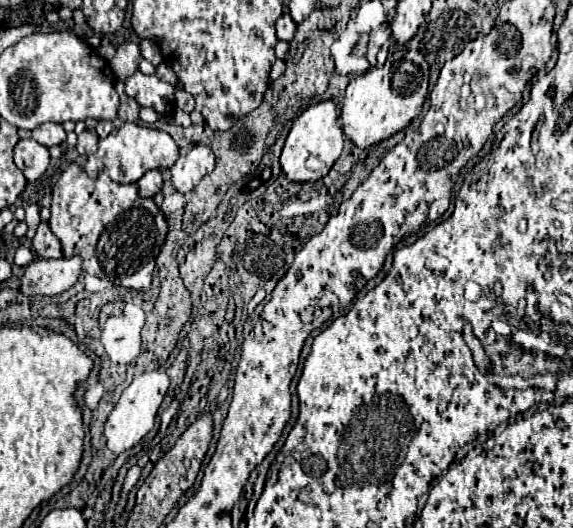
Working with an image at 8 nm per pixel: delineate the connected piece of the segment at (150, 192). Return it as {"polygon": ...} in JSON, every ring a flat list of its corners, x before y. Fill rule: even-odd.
{"polygon":[[163,169,147,171,147,175,143,175,143,179,137,181,137,185,143,197,155,197,155,193,159,193,163,187]]}

